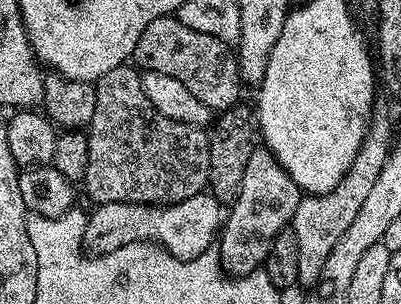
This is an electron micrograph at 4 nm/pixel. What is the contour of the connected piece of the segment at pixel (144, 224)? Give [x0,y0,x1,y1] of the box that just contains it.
[84,200,218,260]

